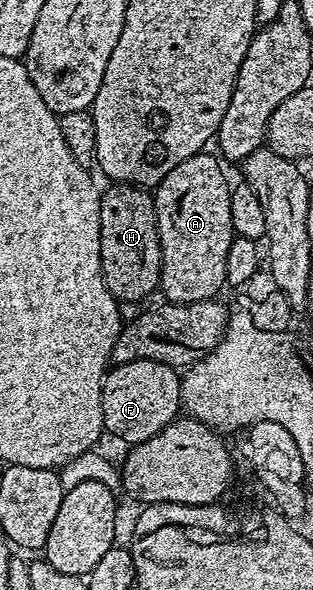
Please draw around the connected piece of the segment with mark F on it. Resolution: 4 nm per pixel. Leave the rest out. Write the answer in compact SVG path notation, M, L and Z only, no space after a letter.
M137 359L136 361L128 361L127 363L120 363L111 366L107 370L106 377L102 381L102 408L104 409L104 428L107 432L110 431L118 439L123 439L126 445L133 445L135 443L143 443L148 441L148 437L156 437L156 433L163 431L167 425L179 418L180 408L182 407L182 381L179 372L175 368L164 365L160 361L150 361L148 359Z

